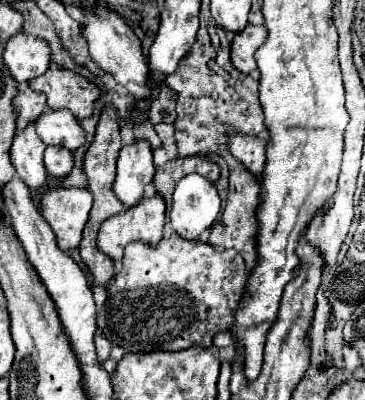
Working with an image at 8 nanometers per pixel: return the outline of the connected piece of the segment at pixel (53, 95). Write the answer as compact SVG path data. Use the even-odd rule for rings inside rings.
M47 70L41 78L33 78L29 86L47 96L51 110L67 108L77 120L89 118L93 104L103 96L103 90L73 70Z

